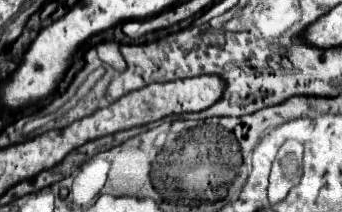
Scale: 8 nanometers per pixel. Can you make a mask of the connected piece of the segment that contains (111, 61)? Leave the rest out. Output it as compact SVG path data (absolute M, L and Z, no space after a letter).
M116 42L100 44L96 50L98 50L98 58L100 58L100 60L106 60L108 66L116 68L118 72L124 72L124 70L126 70L126 60L124 60L124 56L122 56L122 52L120 52L120 46L118 46Z

